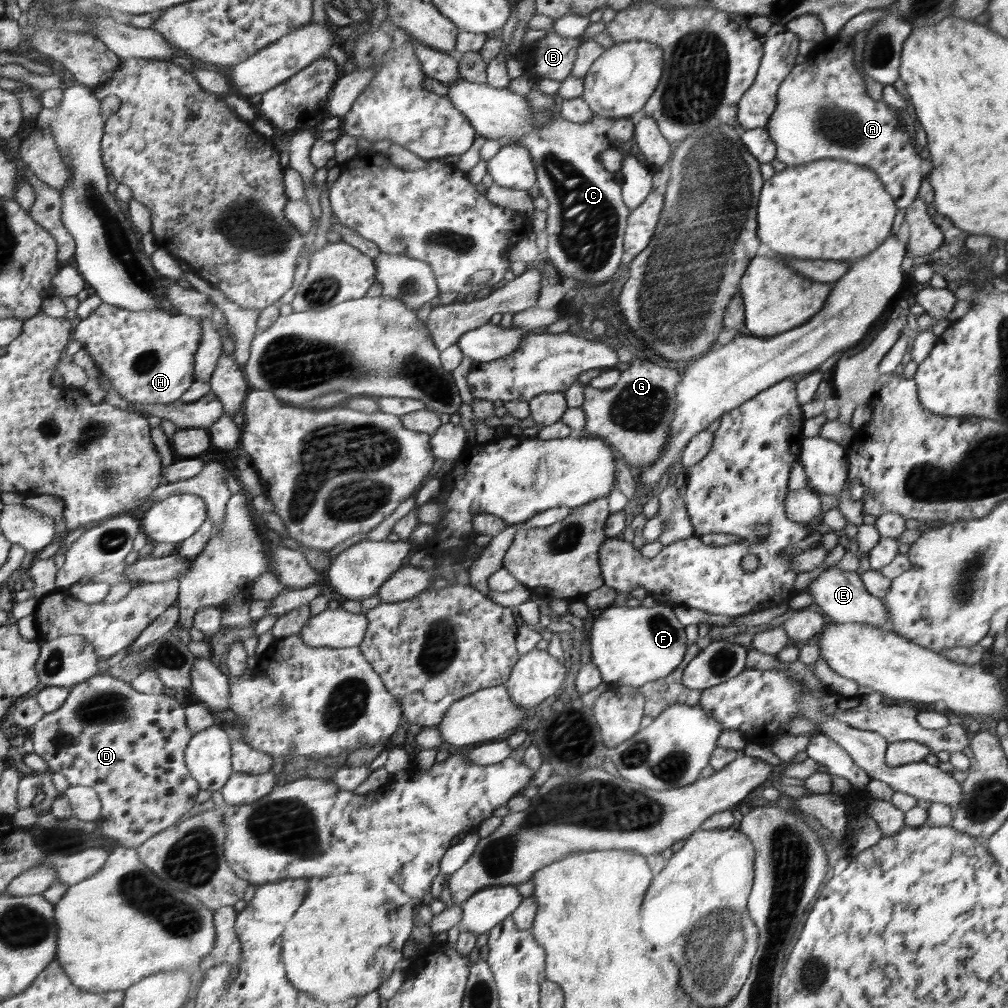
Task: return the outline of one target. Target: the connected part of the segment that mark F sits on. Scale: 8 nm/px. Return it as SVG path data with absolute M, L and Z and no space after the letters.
M668 604L652 608L642 605L607 607L586 635L591 661L600 671L601 679L608 685L639 687L668 676L682 662L686 648L690 648L686 644L684 625L674 614L675 610Z

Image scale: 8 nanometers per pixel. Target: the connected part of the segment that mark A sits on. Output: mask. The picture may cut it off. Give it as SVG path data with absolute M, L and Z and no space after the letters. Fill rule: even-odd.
M839 34L821 36L806 57L806 61L795 65L779 86L775 111L765 127L776 145L776 158L788 166L832 158L870 167L880 178L884 178L884 186L892 190L890 194L899 207L906 209L918 196L920 182L924 180L922 164L926 164L926 160L914 152L908 128L900 126L901 122L898 122L896 112L888 108L889 104L884 99L876 101L868 96L862 80L865 72L858 70L854 64L853 38L842 38Z

